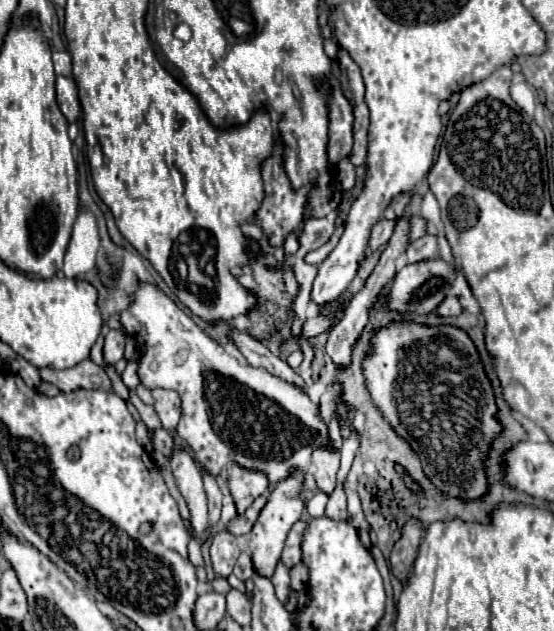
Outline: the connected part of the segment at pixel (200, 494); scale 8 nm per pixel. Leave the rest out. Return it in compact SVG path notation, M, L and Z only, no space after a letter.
M177 450L171 456L171 468L177 488L189 506L193 530L197 534L205 534L209 528L209 518L207 518L207 496L201 480L201 470L185 450Z

